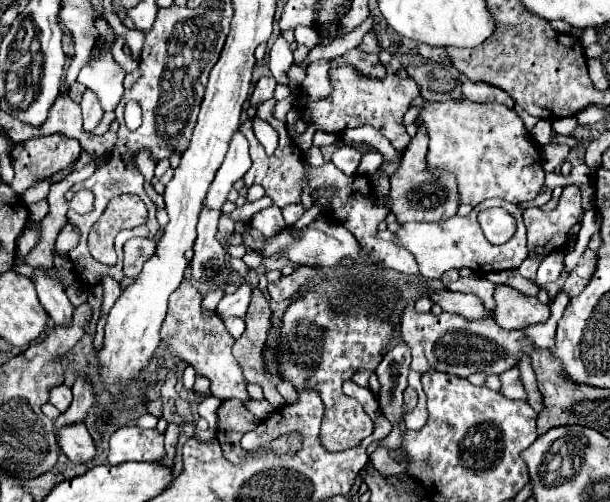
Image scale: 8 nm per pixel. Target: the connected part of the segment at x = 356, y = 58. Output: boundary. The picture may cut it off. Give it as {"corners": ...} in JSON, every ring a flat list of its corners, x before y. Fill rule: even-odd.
{"corners":[[353,48,353,50,345,52,343,56,333,58,329,62,329,68,333,68,333,64,353,64,353,68,357,68,357,72,361,72,363,76,373,76,377,80,381,80,385,76,385,68,381,66,379,56,361,52,359,48]]}

